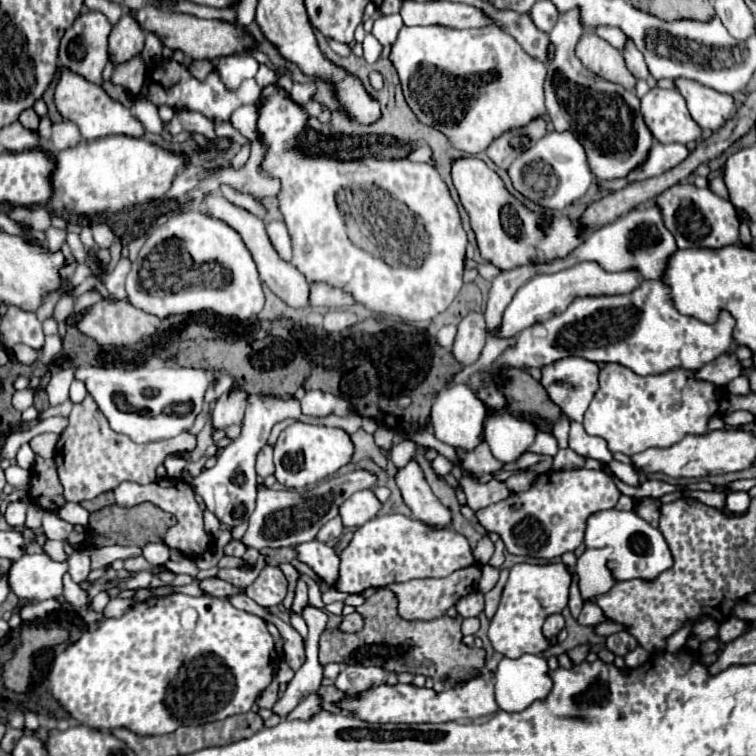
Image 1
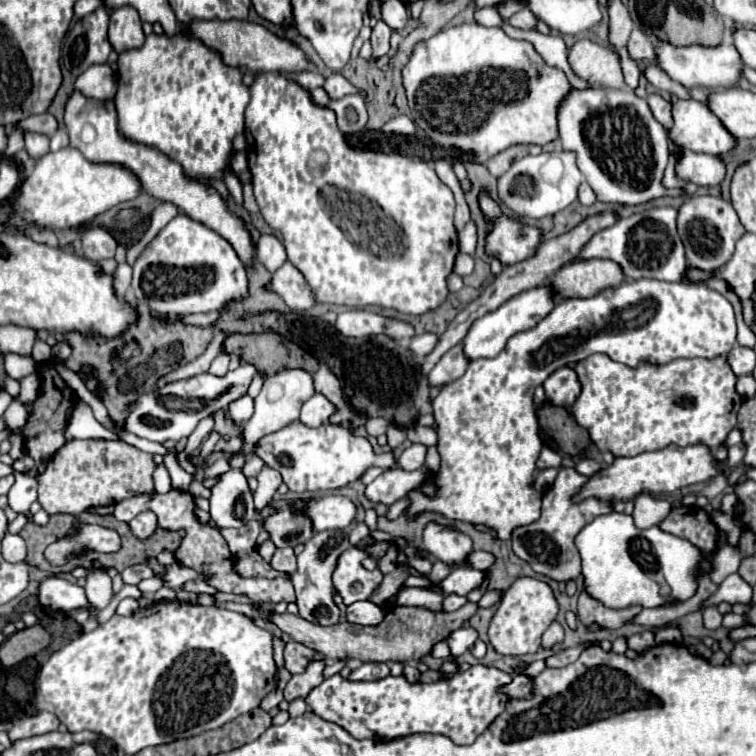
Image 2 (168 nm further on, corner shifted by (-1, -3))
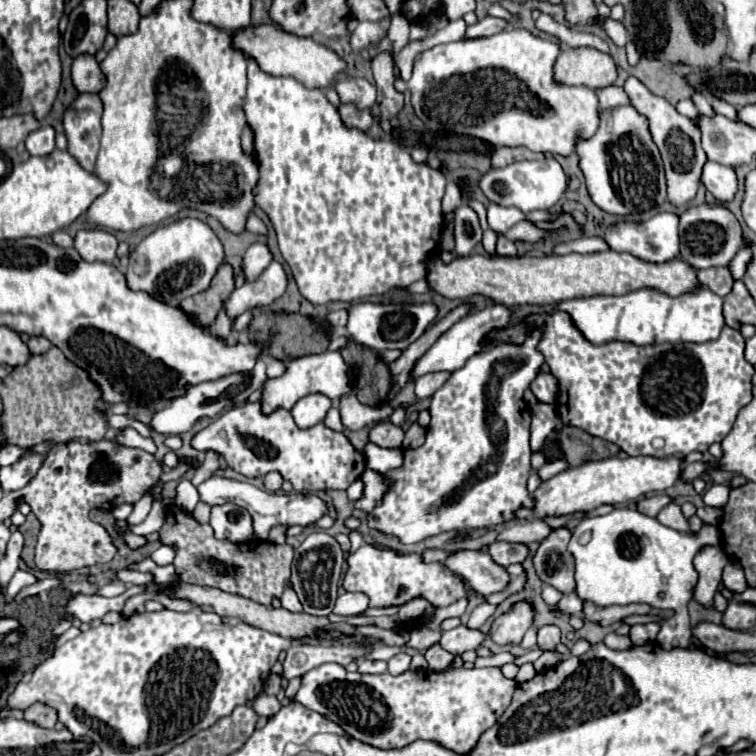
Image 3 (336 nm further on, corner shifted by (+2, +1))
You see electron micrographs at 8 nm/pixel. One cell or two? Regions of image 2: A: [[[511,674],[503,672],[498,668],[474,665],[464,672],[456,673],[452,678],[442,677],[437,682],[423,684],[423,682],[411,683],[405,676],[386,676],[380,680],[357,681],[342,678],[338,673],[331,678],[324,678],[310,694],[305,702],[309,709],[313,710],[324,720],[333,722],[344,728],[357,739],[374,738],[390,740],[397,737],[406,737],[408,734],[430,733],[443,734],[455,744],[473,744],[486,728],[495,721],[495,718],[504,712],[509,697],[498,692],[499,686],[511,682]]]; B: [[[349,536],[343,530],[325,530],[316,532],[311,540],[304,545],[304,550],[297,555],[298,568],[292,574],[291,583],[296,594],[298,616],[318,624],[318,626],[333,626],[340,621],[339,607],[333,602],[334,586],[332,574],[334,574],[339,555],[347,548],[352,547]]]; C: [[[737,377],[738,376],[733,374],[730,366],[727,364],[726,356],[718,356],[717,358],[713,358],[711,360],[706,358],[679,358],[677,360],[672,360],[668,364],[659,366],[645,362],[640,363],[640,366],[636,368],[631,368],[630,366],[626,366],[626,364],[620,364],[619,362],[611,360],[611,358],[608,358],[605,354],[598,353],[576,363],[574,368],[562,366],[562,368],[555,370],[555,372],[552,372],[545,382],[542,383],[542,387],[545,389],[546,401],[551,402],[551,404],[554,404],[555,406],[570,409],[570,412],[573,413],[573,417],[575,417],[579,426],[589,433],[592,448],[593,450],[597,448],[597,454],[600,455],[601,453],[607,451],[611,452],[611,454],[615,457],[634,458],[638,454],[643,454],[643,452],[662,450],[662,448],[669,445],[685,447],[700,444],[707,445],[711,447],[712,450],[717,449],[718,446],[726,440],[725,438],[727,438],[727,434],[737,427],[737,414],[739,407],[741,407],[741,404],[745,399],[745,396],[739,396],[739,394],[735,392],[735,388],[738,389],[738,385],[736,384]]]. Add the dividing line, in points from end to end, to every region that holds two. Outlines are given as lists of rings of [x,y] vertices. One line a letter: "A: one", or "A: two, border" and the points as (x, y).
A: one
B: one
C: two, border (574, 368), (580, 388), (578, 396), (570, 406), (570, 409)

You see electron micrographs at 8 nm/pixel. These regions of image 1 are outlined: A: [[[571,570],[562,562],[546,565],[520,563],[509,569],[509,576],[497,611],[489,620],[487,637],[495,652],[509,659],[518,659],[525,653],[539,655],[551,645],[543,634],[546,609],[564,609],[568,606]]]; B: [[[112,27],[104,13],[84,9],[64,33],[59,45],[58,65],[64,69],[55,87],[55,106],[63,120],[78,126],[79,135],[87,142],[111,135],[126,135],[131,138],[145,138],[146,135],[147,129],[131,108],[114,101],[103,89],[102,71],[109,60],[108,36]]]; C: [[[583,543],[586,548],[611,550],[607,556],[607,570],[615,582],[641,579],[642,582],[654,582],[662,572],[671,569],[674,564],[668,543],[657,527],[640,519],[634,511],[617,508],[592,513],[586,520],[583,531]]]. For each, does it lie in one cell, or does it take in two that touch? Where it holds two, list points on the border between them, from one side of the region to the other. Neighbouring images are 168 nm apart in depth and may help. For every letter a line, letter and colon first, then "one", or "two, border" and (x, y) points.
A: one
B: two, border (64, 68), (83, 77), (102, 86)
C: one

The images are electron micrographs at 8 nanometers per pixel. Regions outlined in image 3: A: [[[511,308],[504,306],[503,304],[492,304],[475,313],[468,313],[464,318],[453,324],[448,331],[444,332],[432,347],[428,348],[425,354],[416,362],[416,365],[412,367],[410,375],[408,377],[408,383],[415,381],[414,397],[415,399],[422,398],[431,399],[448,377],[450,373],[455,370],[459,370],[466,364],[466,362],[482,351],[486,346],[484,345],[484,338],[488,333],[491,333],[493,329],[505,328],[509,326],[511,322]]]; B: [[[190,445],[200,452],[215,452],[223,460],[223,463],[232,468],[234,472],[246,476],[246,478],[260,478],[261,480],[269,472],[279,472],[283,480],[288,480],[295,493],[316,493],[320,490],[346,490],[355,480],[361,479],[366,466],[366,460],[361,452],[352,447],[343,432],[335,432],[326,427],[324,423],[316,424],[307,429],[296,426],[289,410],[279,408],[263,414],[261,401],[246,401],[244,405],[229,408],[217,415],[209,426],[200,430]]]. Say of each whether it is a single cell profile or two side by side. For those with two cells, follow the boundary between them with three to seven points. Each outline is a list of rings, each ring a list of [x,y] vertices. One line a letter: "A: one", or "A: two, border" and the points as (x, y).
A: two, border (449, 373), (445, 370), (432, 371), (424, 373), (415, 381)
B: one

